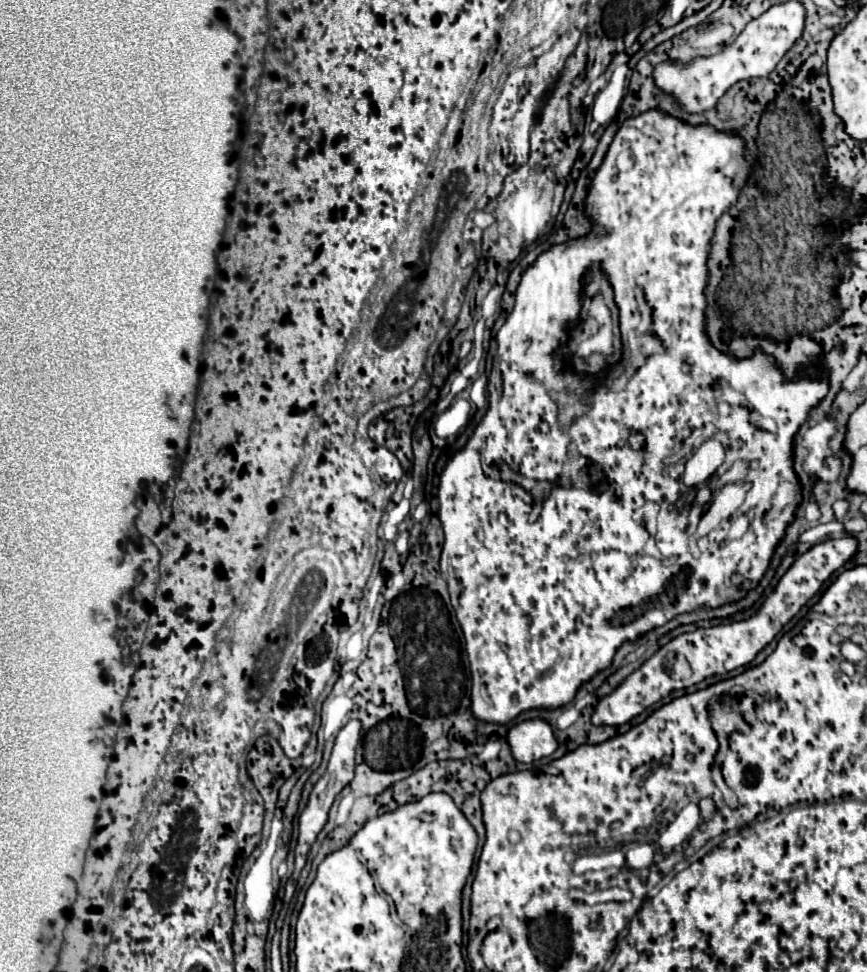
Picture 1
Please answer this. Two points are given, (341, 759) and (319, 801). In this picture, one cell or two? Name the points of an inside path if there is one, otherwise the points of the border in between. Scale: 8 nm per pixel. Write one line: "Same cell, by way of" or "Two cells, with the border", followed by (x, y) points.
Same cell, by way of (322, 801)

